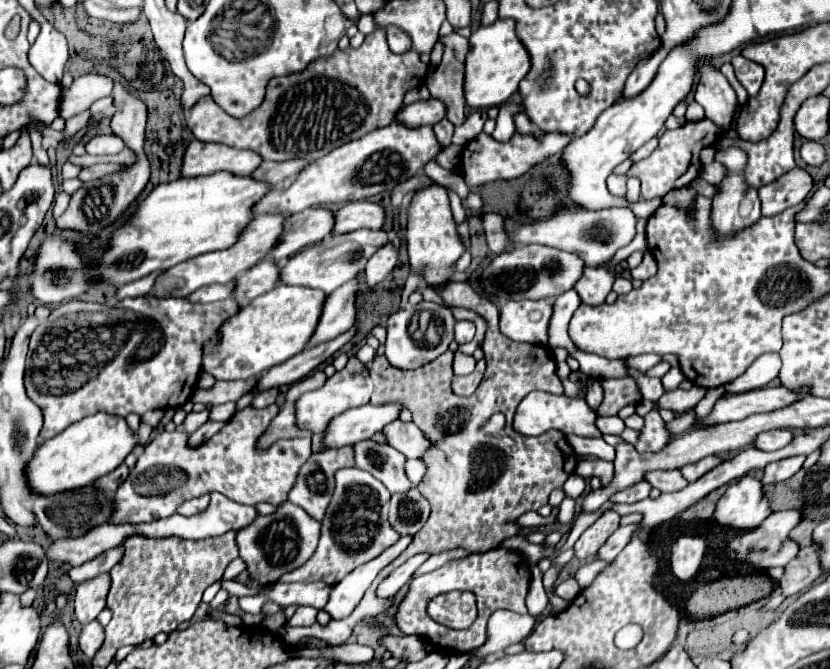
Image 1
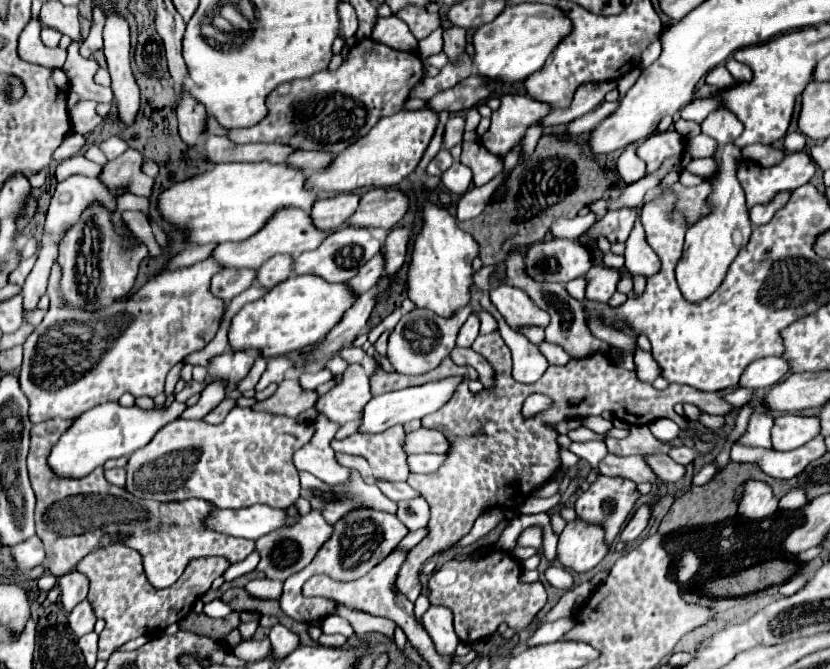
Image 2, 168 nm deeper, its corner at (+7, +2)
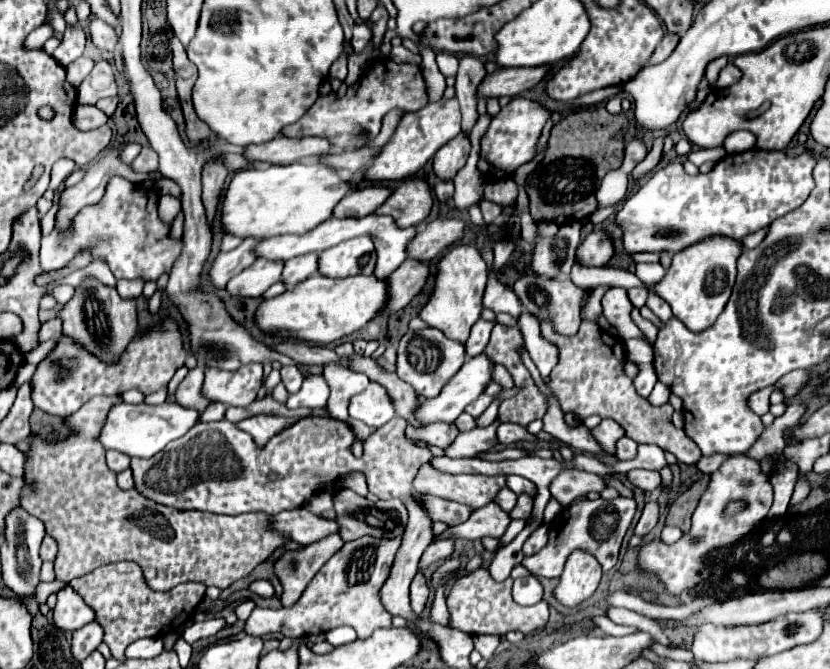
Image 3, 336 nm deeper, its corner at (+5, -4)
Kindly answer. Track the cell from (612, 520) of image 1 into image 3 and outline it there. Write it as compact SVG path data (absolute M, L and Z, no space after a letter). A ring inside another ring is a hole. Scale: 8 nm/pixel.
M574 550L566 560L564 572L560 574L560 584L556 586L556 598L570 608L580 606L586 598L594 594L602 578L602 568L592 554L584 550Z

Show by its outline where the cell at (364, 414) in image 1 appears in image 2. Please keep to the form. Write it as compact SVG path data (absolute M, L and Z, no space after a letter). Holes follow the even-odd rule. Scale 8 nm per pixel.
M448 376L442 380L434 380L434 382L426 382L422 386L414 386L414 388L402 388L396 392L388 392L382 396L376 396L370 400L370 404L366 404L364 412L362 412L362 428L360 432L384 432L386 428L392 428L396 424L404 424L410 420L420 420L436 410L440 410L456 392L456 388L462 384L462 376Z

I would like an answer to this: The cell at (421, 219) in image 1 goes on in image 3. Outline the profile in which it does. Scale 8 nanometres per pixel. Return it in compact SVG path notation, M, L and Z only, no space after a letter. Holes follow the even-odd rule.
M468 244L452 246L450 252L446 252L436 266L434 290L426 306L420 310L420 318L430 326L438 326L448 338L466 342L472 324L480 318L482 312L482 294L486 288L486 278L488 266L474 246Z

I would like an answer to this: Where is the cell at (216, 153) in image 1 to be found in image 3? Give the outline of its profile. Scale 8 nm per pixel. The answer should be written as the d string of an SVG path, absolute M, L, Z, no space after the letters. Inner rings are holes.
M278 136L274 142L264 142L262 146L246 146L244 158L250 162L268 162L268 164L292 164L304 156L326 154L330 148L326 138L286 138Z

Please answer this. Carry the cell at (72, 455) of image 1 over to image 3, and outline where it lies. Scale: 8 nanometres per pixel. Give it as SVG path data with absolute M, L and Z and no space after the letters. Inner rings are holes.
M168 400L160 406L148 406L148 404L116 404L110 408L106 422L98 434L98 442L102 442L104 450L116 450L122 454L128 454L130 458L152 458L160 450L166 448L168 442L184 436L194 424L198 422L198 412L190 408L182 408L174 400Z

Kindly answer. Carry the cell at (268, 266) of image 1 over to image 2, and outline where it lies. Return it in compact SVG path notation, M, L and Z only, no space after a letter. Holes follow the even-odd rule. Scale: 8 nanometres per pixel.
M288 254L274 256L272 260L268 260L268 264L262 264L256 280L264 288L274 288L276 284L290 278L292 270L294 270L294 258L292 256L288 256Z

